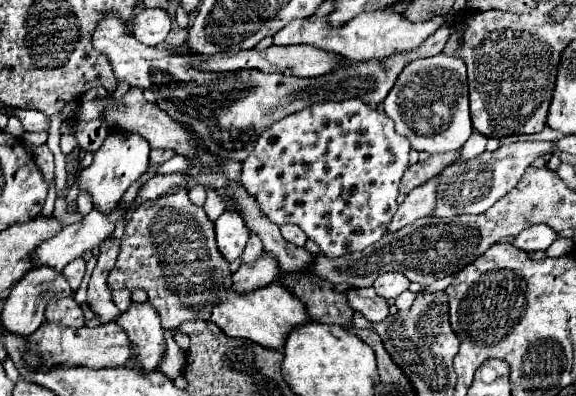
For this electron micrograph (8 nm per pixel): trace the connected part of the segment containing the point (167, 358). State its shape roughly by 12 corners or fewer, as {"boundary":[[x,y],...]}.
{"boundary":[[165,331],[165,355],[159,370],[174,380],[182,373],[185,355],[171,331]]}

